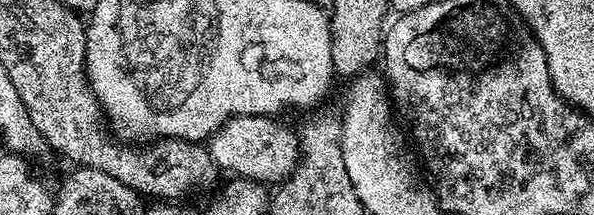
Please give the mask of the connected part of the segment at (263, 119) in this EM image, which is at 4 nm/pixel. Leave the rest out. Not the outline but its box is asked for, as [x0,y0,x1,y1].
[208,116,302,182]

